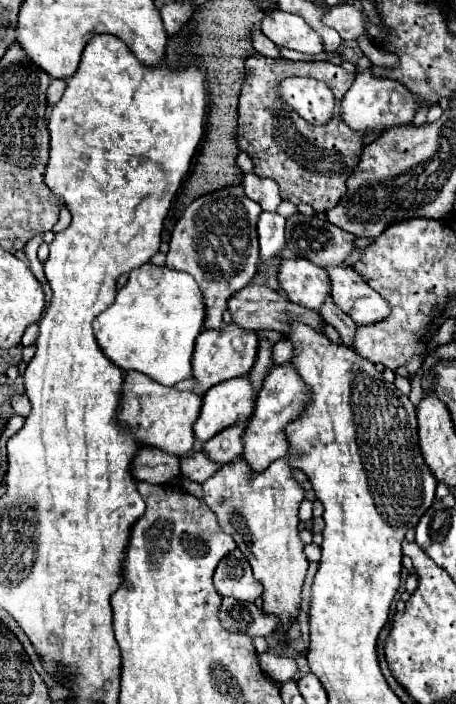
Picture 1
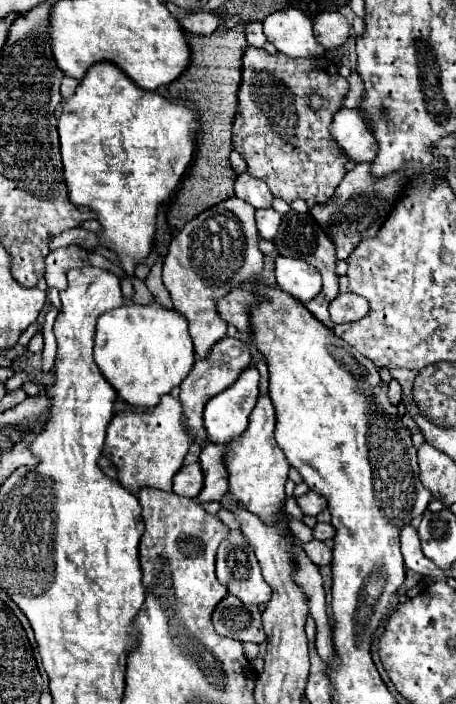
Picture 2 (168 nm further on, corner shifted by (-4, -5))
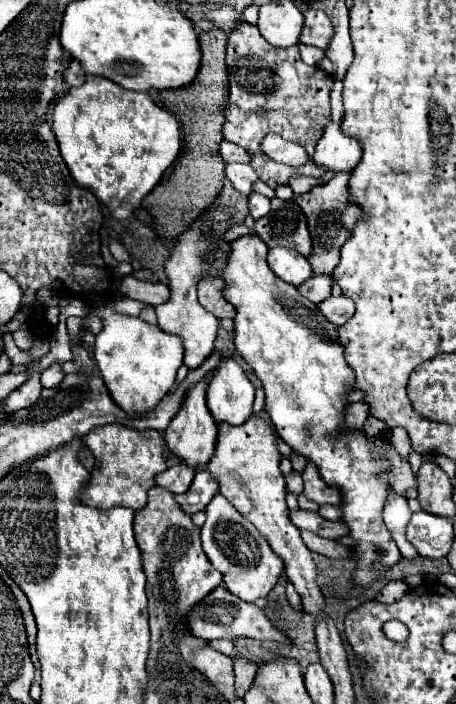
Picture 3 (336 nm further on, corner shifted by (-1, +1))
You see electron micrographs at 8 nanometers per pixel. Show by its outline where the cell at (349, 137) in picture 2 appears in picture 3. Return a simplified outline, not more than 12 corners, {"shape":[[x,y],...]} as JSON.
{"shape":[[329,121],[313,161],[351,171],[361,161],[361,141]]}

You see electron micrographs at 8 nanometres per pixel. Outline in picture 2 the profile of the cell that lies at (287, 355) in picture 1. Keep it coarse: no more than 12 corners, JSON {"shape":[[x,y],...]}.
{"shape":[[258,371],[234,385],[206,403],[212,443],[228,443],[248,427],[258,399]]}

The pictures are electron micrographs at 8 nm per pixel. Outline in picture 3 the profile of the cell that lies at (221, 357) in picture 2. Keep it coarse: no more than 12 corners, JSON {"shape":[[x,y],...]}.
{"shape":[[211,375],[193,383],[165,429],[167,447],[207,465],[217,425],[205,405]]}

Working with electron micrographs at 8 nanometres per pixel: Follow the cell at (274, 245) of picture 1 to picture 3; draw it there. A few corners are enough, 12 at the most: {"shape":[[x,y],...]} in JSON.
{"shape":[[259,193],[249,195],[249,213],[261,219],[269,213],[271,201]]}

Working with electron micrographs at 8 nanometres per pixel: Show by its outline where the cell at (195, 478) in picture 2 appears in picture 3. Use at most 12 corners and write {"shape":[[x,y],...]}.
{"shape":[[187,463],[157,475],[157,485],[171,493],[191,487],[195,469]]}

